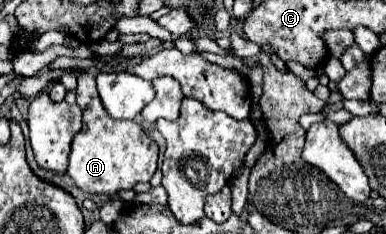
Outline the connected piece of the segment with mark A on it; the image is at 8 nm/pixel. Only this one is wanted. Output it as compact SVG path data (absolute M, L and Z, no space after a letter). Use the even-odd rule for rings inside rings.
M81 73L75 89L77 105L83 107L83 129L75 135L69 155L69 177L87 193L113 197L119 189L131 189L139 181L149 181L157 169L157 143L141 129L137 121L117 121L105 113L97 97L95 77Z

